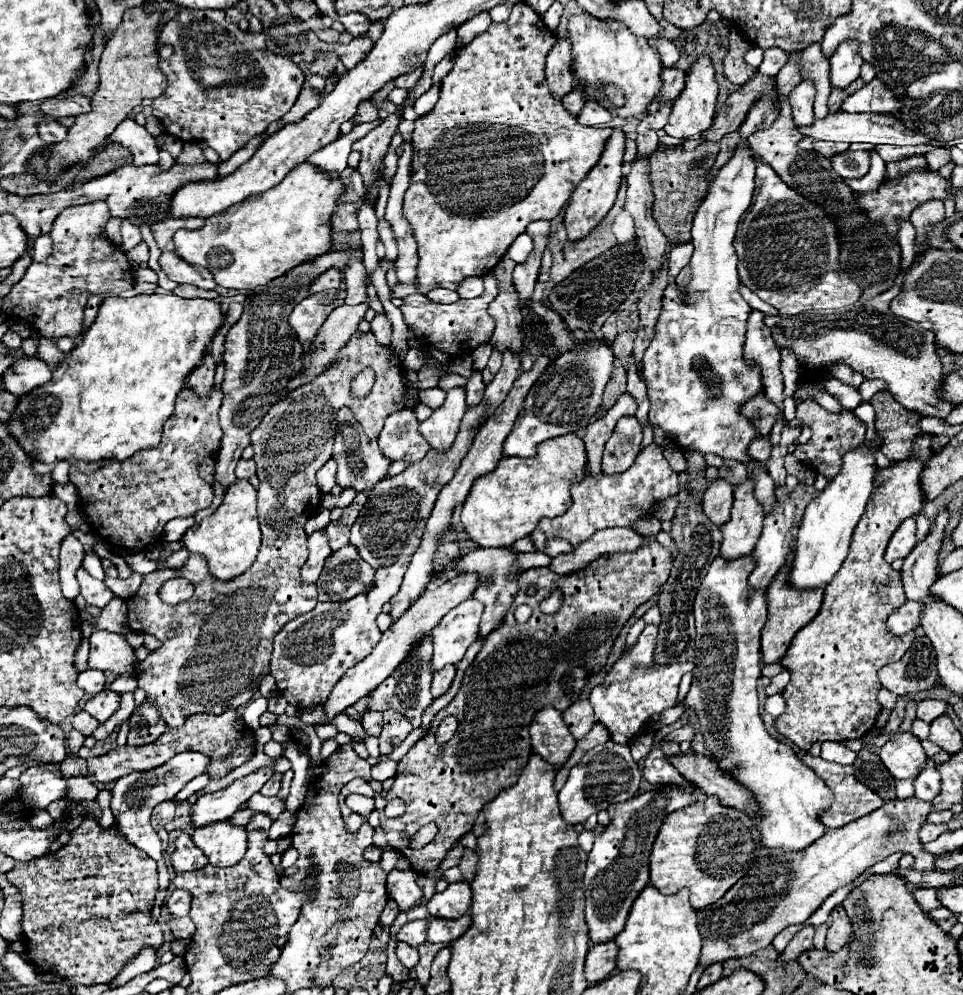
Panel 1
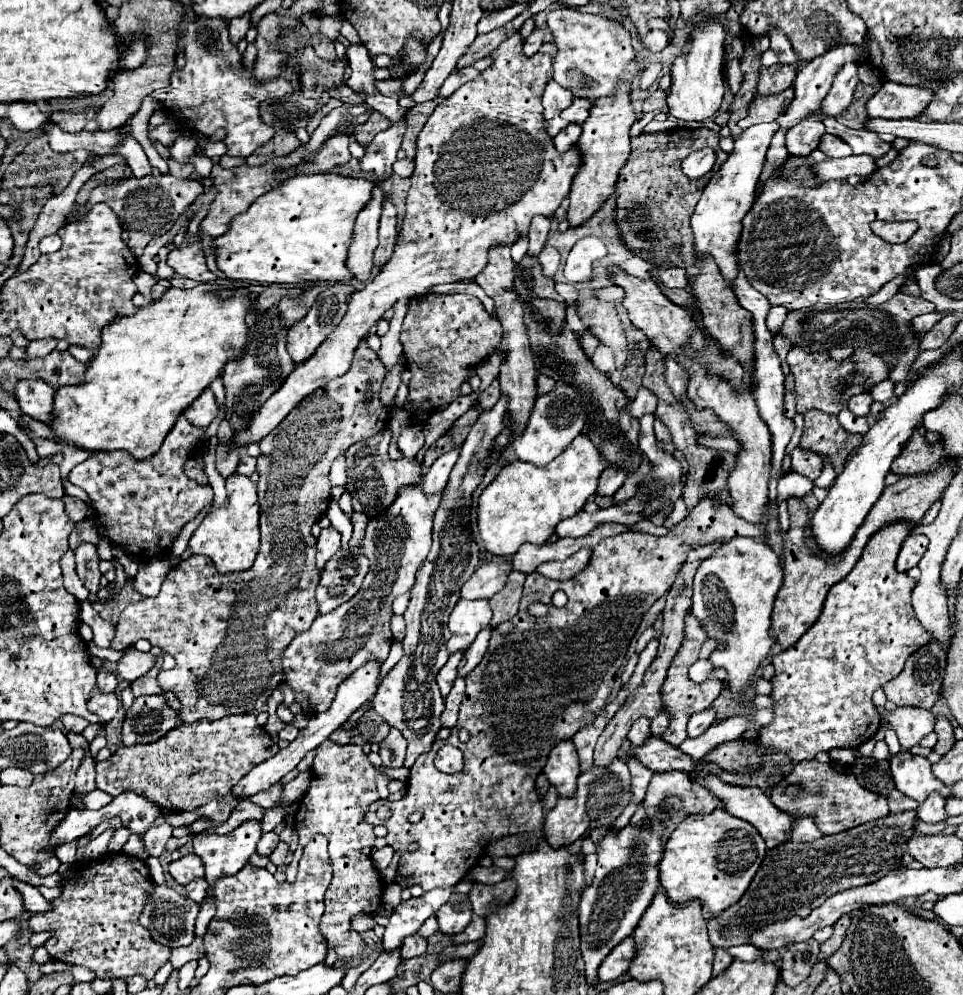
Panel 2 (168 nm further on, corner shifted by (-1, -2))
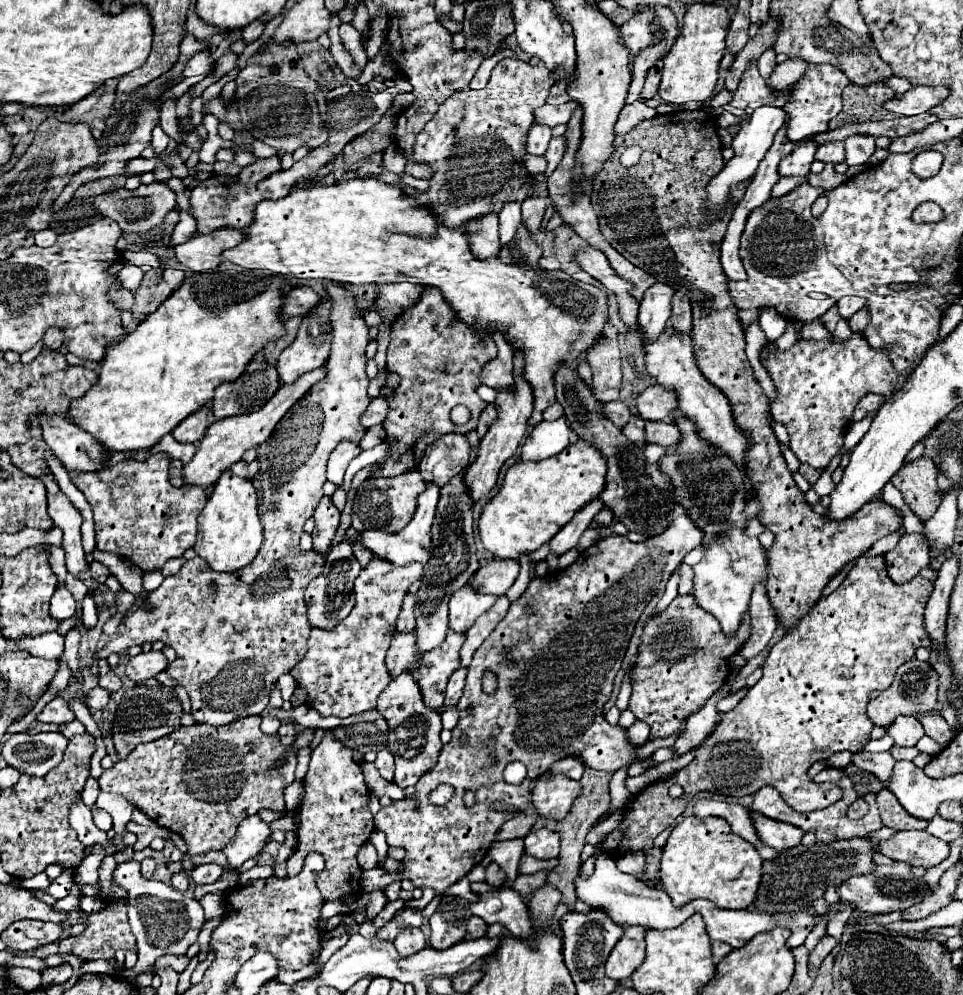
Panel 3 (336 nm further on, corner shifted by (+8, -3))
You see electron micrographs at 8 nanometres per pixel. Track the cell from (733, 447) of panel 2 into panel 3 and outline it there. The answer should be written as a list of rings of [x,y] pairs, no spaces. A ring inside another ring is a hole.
[[[646,422],[644,424],[644,444],[660,444],[660,446],[672,446],[678,442],[680,432],[670,422]]]

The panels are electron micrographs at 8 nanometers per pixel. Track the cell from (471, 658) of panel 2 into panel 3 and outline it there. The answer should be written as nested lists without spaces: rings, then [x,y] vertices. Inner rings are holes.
[[[460,666],[460,668],[452,674],[452,678],[450,678],[450,682],[448,682],[444,708],[458,704],[458,700],[460,700],[460,696],[462,696],[462,690],[464,690],[464,680],[466,680],[466,668]]]

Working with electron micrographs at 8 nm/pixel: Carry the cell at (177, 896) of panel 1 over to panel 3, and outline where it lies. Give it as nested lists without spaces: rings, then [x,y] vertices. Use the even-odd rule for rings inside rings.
[[[202,864],[202,866],[194,868],[192,880],[194,880],[194,884],[212,884],[222,876],[222,872],[224,870],[218,864]]]

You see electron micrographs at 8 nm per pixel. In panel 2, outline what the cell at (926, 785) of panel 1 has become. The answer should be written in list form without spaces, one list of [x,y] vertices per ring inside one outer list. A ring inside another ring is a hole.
[[[931,793],[931,795],[919,805],[917,817],[919,817],[919,821],[929,821],[929,823],[943,821],[943,819],[947,819],[947,813],[945,813],[943,807],[945,807],[945,799],[941,799],[939,793]]]

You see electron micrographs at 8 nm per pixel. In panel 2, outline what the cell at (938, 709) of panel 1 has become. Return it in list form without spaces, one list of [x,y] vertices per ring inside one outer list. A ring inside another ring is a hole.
[[[879,707],[879,713],[883,721],[893,725],[903,749],[911,749],[913,745],[917,745],[935,727],[935,715],[929,709],[897,707],[893,713],[885,713],[883,707]]]

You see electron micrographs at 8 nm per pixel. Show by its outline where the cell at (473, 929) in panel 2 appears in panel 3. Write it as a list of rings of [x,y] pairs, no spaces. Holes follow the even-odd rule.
[[[472,916],[470,922],[468,922],[468,934],[466,934],[466,938],[468,938],[468,940],[482,938],[482,936],[486,936],[486,930],[488,930],[488,924],[486,924],[482,918]]]

